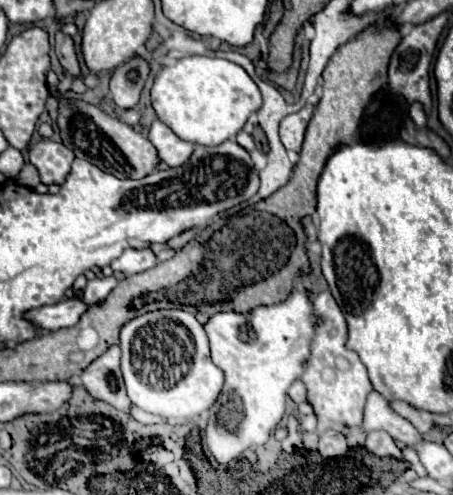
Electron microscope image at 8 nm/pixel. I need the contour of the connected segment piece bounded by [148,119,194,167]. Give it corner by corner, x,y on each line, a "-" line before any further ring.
158,119
152,123
148,139
150,139
150,141
154,143
154,147
158,149
160,159
162,159
166,165
170,165
170,167
180,167
180,165
184,165
184,163
190,159
192,151
194,151
194,143
180,139
166,123
162,123
162,121
158,121

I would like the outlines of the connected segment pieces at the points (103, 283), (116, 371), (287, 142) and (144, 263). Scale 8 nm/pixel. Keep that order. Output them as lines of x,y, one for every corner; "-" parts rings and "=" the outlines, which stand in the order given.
110,275
110,277
100,277
100,279
92,279
88,281
84,293
82,293
82,299
88,303
88,305
94,305
98,301
102,301
114,287
116,287
116,277
=
108,347
98,359
94,359
82,371
82,383
92,393
92,397
110,403
112,407
128,413
130,399
124,389
122,373
120,373
120,347
=
304,107
294,115
288,115
282,123
280,123
280,141
286,147
286,151
290,153
298,153
302,149
302,141
304,141
304,131
308,127
308,121
312,117
312,109
=
150,247
146,249
126,249
118,259
114,259
110,263
112,271
122,271
126,275
134,275
134,273
142,273
152,269
158,263
154,251

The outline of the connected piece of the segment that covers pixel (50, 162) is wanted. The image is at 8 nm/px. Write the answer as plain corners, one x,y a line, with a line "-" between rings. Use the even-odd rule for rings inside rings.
42,139
30,147
30,163
40,171
40,177
46,185
62,183
70,171
74,153
52,139

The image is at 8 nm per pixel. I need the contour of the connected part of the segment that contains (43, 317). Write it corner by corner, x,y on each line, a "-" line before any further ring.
74,297
30,311
26,317
32,319
42,331
54,331
54,329
76,325
86,309
88,305
80,297

